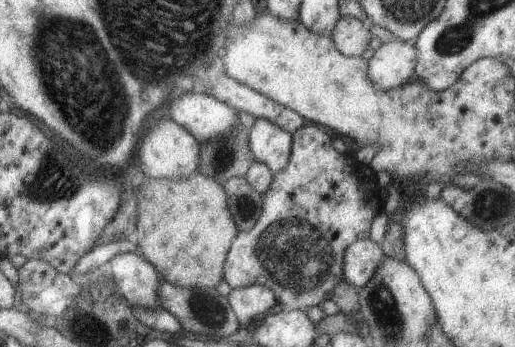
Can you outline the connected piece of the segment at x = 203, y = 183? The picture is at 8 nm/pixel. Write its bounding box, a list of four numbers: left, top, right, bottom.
[133,172,238,289]

